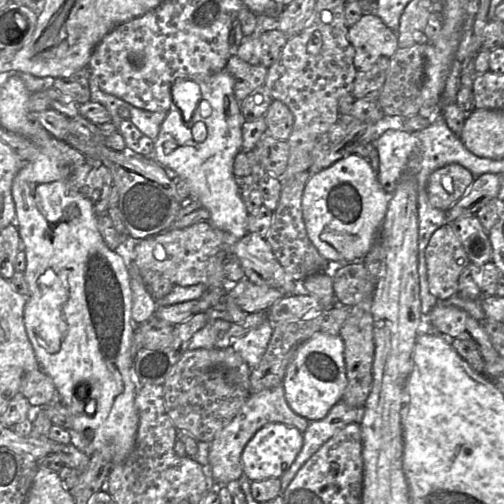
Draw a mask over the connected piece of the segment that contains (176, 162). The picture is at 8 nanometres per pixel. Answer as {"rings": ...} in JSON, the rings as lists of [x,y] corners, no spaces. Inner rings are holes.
{"rings":[[[224,69],[199,80],[197,84],[201,100],[190,121],[183,120],[172,101],[154,141],[153,158],[187,182],[189,201],[198,201],[207,209],[208,221],[213,227],[240,239],[248,233],[249,214],[241,198],[238,179],[233,173],[234,158],[242,148],[242,125],[245,122],[240,103],[234,96],[234,79]],[[225,103],[230,104],[227,110],[224,109]]]}

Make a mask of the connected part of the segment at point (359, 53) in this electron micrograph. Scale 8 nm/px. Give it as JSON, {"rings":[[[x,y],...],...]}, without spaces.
{"rings":[[[363,14],[348,28],[348,40],[354,49],[356,70],[367,71],[381,57],[390,57],[399,48],[397,33],[385,25],[376,14]]]}

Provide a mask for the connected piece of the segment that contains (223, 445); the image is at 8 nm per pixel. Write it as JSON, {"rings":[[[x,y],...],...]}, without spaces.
{"rings":[[[283,385],[251,393],[233,420],[224,427],[209,443],[208,468],[209,476],[215,483],[211,487],[227,485],[238,480],[243,474],[241,462],[242,451],[253,435],[268,423],[283,423],[304,432],[310,421],[296,414],[287,404]]]}

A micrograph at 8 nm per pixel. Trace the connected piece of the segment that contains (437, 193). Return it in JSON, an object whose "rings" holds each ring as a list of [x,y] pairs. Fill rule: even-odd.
{"rings":[[[456,163],[435,170],[426,187],[431,205],[446,212],[466,194],[474,179],[469,170]]]}

